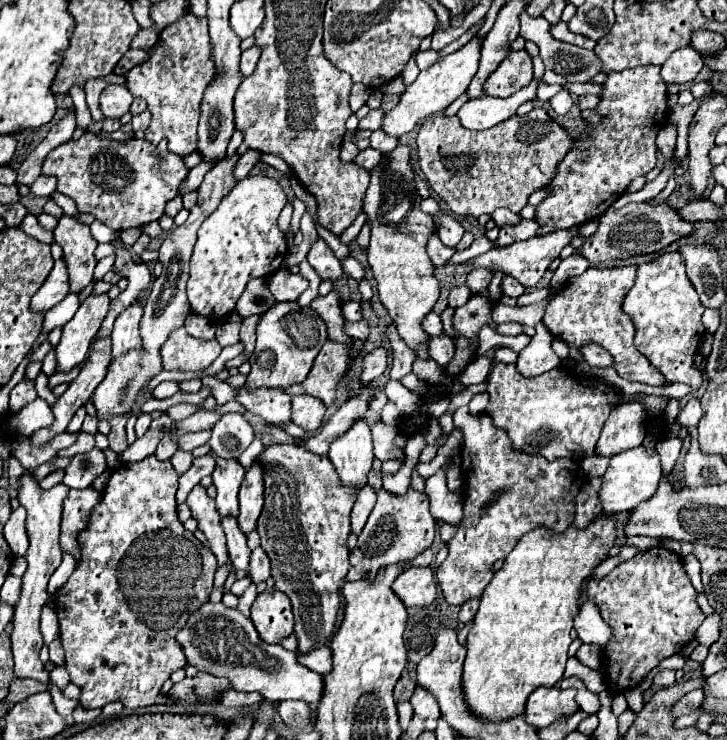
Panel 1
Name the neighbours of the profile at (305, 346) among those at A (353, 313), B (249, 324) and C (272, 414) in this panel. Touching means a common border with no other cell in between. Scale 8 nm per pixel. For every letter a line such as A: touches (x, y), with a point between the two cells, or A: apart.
A: apart
B: touches (256, 333)
C: touches (264, 387)

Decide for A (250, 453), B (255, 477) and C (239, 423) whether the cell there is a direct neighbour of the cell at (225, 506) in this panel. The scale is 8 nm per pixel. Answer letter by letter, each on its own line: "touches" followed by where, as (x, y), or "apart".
A: touches (241, 464)
B: touches (238, 493)
C: touches (225, 458)

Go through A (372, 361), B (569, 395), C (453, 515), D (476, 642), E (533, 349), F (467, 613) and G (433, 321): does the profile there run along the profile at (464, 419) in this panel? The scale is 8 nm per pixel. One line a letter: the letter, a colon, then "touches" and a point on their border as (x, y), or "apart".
A: apart
B: touches (526, 451)
C: touches (462, 510)
D: touches (532, 529)
E: apart
F: touches (469, 599)
G: apart

